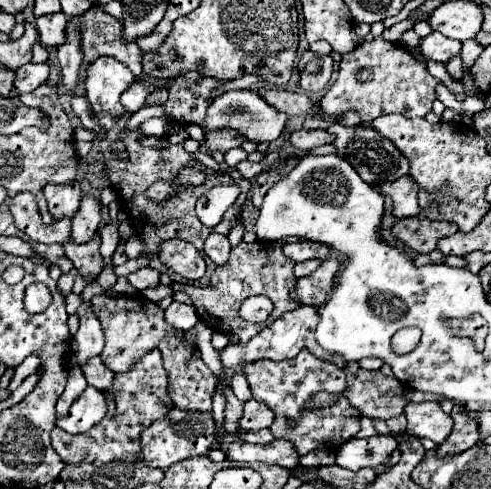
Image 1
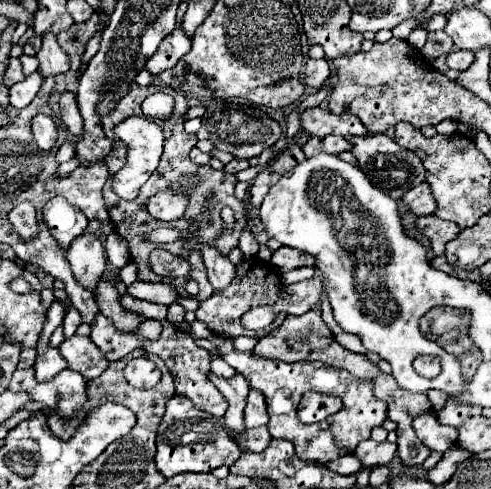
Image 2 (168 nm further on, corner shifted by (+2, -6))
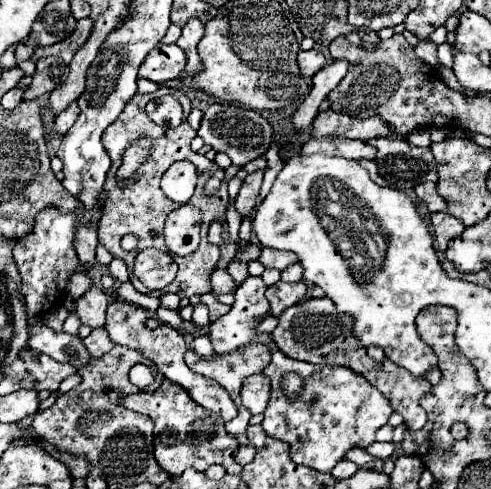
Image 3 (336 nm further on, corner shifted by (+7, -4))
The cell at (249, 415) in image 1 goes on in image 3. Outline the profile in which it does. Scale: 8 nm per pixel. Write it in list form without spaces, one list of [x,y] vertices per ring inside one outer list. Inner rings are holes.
[[[254,374],[254,376],[248,376],[244,380],[244,386],[242,386],[242,404],[244,404],[244,408],[252,416],[254,414],[262,414],[266,410],[268,396],[270,396],[268,378],[264,378],[260,374]]]

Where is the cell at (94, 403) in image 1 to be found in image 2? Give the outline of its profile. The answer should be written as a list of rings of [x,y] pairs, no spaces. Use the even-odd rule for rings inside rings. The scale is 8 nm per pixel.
[[[35,368],[17,370],[7,390],[25,390],[33,396],[33,400],[45,402],[47,408],[61,412],[65,418],[75,416],[85,404],[85,380],[79,372],[73,372],[71,368],[61,370],[57,376],[53,376],[53,380],[47,382],[39,382],[35,378]]]

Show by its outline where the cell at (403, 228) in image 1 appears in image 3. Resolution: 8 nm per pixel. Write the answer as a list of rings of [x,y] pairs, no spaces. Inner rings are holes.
[[[434,212],[430,216],[430,226],[432,226],[432,232],[434,232],[434,238],[438,242],[438,246],[442,250],[446,250],[448,246],[448,240],[460,236],[464,232],[464,224],[458,220],[458,218],[452,218],[450,214],[446,212]]]

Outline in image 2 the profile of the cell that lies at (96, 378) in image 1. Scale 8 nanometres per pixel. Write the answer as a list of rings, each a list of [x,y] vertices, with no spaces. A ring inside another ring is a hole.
[[[71,336],[59,346],[69,368],[77,370],[85,380],[95,380],[107,368],[103,352],[87,336]]]

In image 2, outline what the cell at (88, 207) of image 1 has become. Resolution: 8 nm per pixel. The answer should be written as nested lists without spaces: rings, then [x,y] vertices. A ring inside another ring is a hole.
[[[81,234],[77,236],[77,240],[73,240],[69,252],[67,252],[67,260],[71,264],[73,276],[77,278],[77,282],[87,288],[89,292],[97,292],[97,280],[101,280],[103,272],[105,272],[105,248],[101,244],[101,240],[95,234]]]

